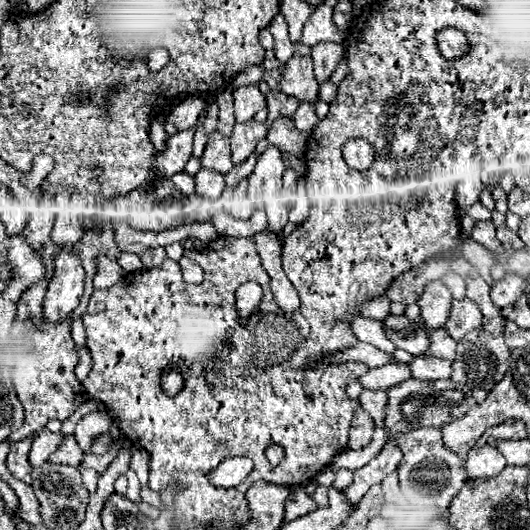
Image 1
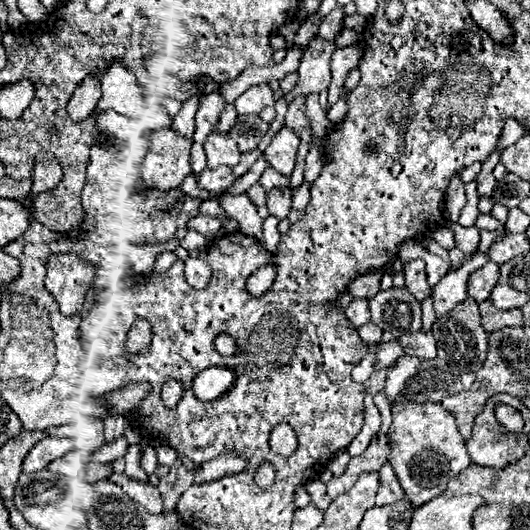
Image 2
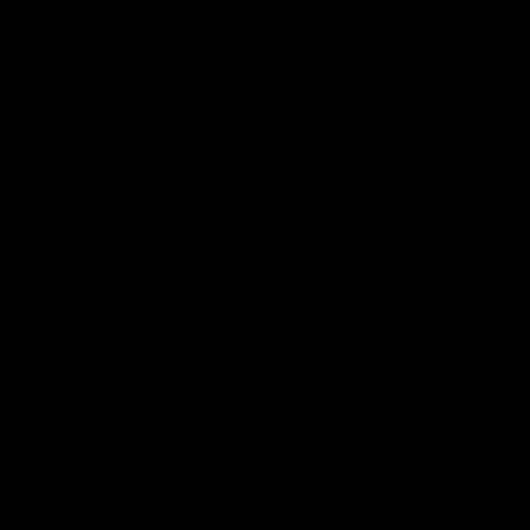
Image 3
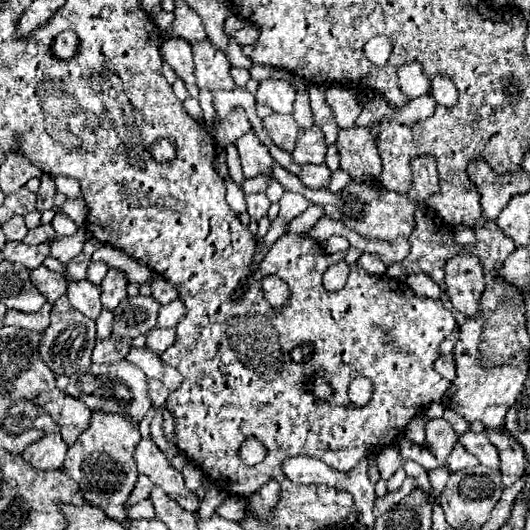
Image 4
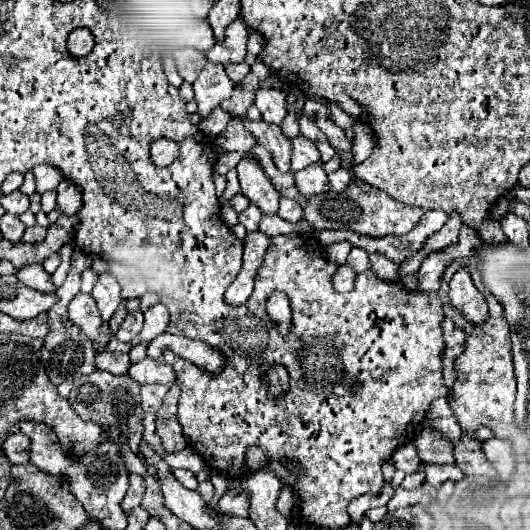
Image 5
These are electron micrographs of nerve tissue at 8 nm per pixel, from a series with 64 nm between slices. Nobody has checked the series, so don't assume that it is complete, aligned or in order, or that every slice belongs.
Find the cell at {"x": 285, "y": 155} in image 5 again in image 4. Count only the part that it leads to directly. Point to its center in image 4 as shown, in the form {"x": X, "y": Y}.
{"x": 282, "y": 130}

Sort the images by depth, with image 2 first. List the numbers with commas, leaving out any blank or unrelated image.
2, 4, 1, 5

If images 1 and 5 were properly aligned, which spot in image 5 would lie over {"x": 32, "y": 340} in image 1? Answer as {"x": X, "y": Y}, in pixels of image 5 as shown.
{"x": 496, "y": 340}

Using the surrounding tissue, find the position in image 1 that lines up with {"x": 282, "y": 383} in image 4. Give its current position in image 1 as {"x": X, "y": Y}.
{"x": 245, "y": 379}

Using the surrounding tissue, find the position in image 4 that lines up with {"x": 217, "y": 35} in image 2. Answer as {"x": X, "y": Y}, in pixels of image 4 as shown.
{"x": 317, "y": 30}

